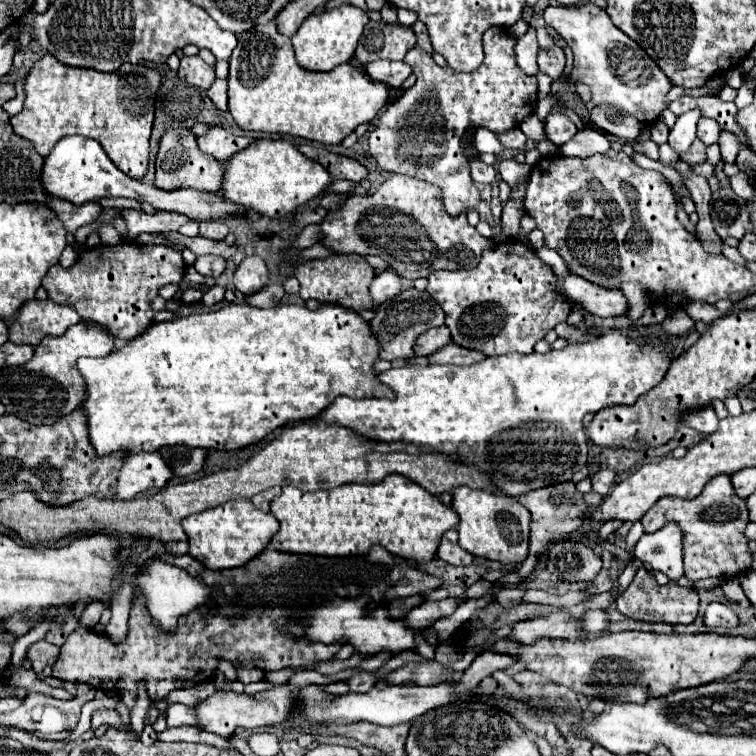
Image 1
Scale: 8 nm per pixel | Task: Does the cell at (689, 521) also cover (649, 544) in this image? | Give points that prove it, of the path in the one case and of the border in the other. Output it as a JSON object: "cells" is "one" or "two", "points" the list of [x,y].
{"cells":"two","points":[[646,533],[656,532],[660,527],[669,522],[676,522],[682,528],[684,534],[682,545],[684,575]]}

